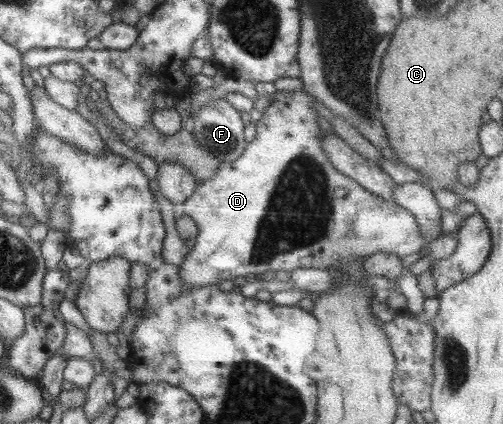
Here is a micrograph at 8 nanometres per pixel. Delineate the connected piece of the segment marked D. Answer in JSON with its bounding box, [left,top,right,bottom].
[177,88,424,288]

